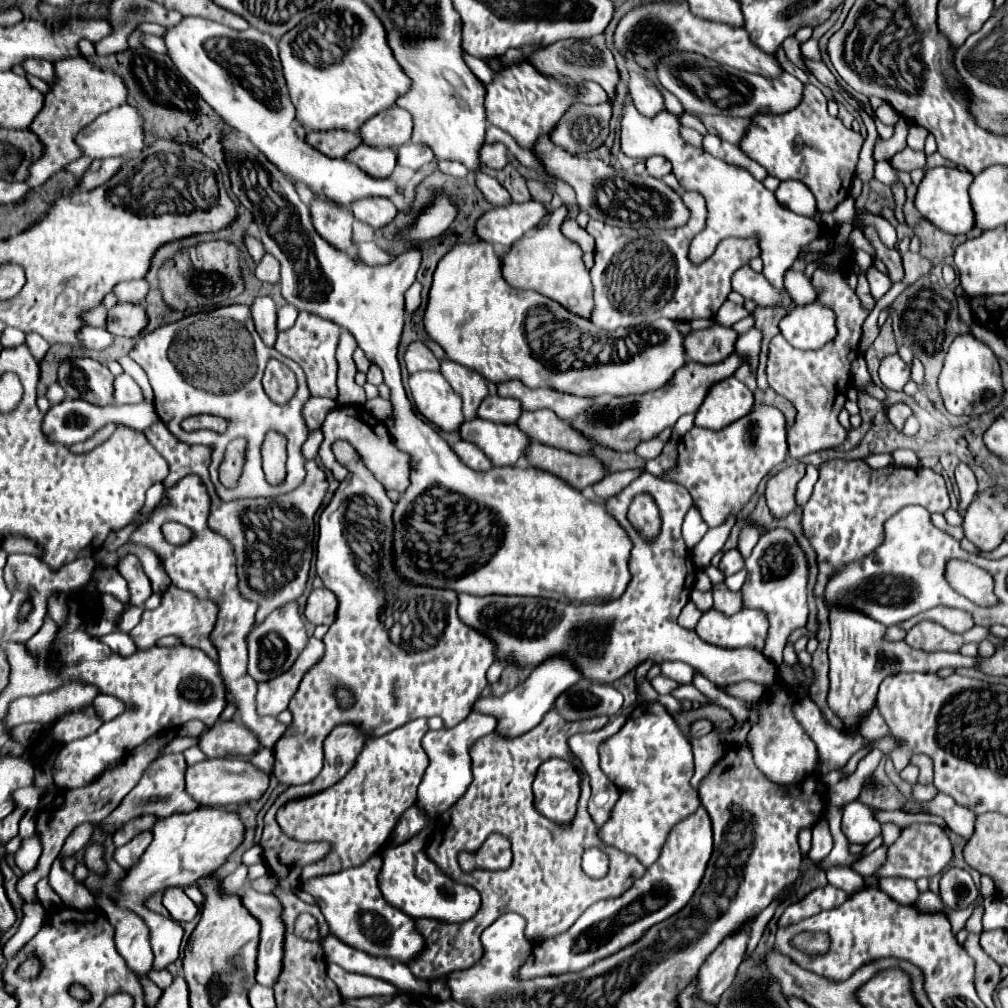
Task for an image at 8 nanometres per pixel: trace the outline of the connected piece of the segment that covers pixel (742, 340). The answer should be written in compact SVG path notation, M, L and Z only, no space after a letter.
M751 328L749 332L741 334L739 340L737 340L737 344L735 344L737 352L749 358L749 366L751 366L753 370L757 368L757 362L759 362L759 360L757 360L757 354L759 354L759 348L761 348L761 340L763 340L761 330Z

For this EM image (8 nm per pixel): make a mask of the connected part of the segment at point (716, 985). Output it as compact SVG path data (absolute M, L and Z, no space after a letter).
M747 926L739 928L735 936L727 936L715 952L703 962L703 968L699 970L699 994L711 1004L717 1004L721 994L731 986L735 980L737 968L743 960L745 948L747 948L749 932Z

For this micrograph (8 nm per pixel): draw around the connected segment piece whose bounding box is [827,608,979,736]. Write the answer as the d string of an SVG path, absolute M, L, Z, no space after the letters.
M831 608L831 644L829 644L829 662L831 662L831 690L829 690L829 708L841 718L843 732L849 736L859 734L861 720L873 710L877 700L879 684L885 676L897 672L937 672L939 668L977 668L979 656L963 656L959 652L925 652L909 648L905 642L885 642L885 626L863 616L861 612L849 608Z

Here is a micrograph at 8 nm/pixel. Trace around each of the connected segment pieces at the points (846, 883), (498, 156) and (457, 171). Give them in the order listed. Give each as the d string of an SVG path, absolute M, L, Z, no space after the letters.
M837 866L827 870L827 880L831 886L837 886L841 890L847 890L849 894L855 894L865 888L865 880L853 872L849 866Z
M485 144L481 148L481 162L493 170L507 166L507 148L503 144Z
M439 162L441 170L451 170L451 176L455 178L465 178L467 176L467 168L459 162Z

